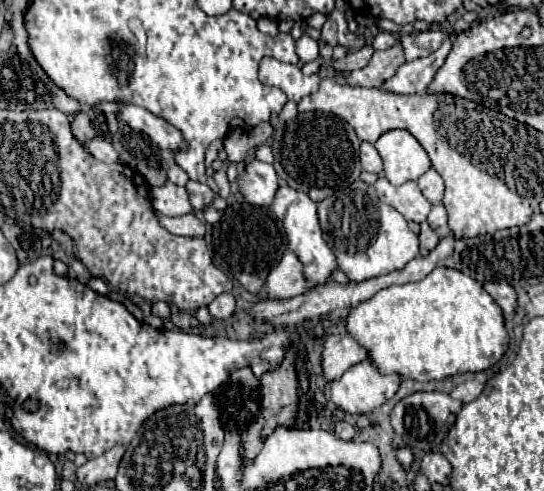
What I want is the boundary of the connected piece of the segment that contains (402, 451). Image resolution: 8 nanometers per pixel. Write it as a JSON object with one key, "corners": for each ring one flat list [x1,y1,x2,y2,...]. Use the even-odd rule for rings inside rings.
{"corners":[[397,445,393,451,395,451,395,457,397,457,397,461,399,461,403,467,409,467,409,465,413,463,413,453,411,453,411,449,409,449,409,447]]}

